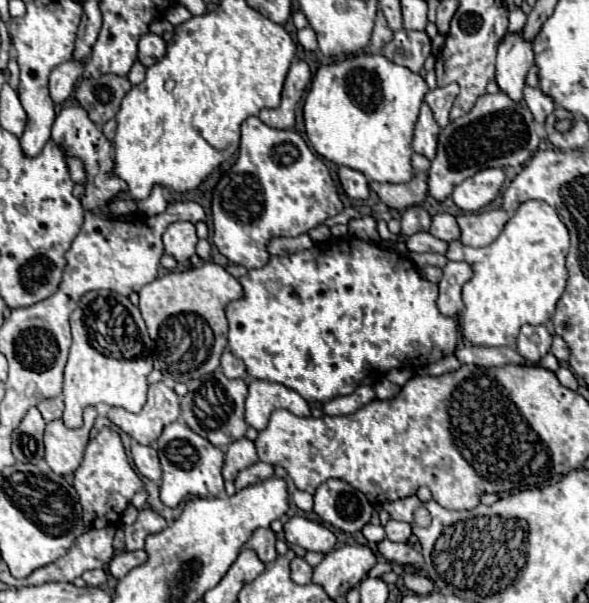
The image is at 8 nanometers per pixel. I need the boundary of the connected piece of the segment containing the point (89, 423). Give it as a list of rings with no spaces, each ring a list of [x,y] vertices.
[[[87,407],[83,413],[83,427],[67,429],[63,421],[51,421],[45,427],[45,463],[59,475],[71,475],[81,459],[89,441],[89,431],[95,423],[95,407]]]

